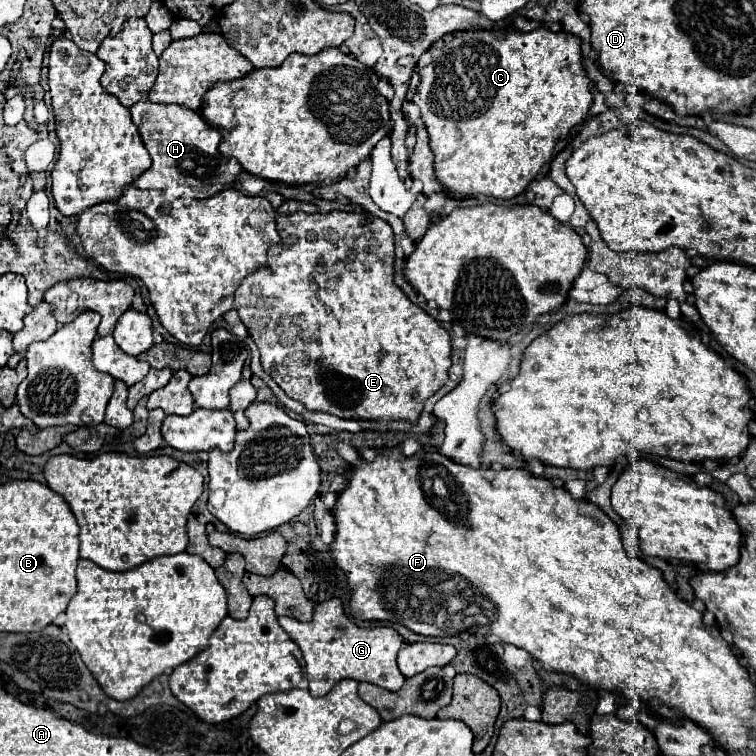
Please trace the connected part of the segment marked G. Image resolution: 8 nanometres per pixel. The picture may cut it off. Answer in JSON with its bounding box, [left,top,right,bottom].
[279,599,405,697]

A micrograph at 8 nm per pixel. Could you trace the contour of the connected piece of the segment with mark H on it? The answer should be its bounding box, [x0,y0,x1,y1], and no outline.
[131,101,243,199]

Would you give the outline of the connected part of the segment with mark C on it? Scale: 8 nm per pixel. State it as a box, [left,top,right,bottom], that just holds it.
[413,27,593,199]

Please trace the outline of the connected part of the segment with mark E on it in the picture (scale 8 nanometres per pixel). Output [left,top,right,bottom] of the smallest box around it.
[235,211,451,421]

